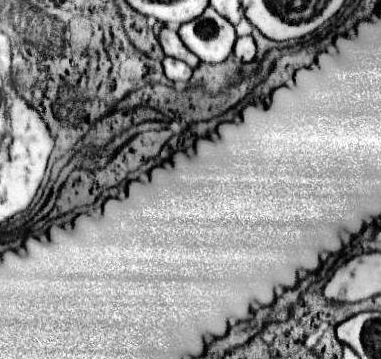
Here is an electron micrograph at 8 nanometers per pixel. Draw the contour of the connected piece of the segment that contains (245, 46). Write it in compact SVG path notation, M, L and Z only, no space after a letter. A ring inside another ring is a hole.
M243 36L243 38L237 38L235 42L235 56L241 60L241 62L253 62L255 56L257 56L257 48L255 48L255 40L251 36Z

